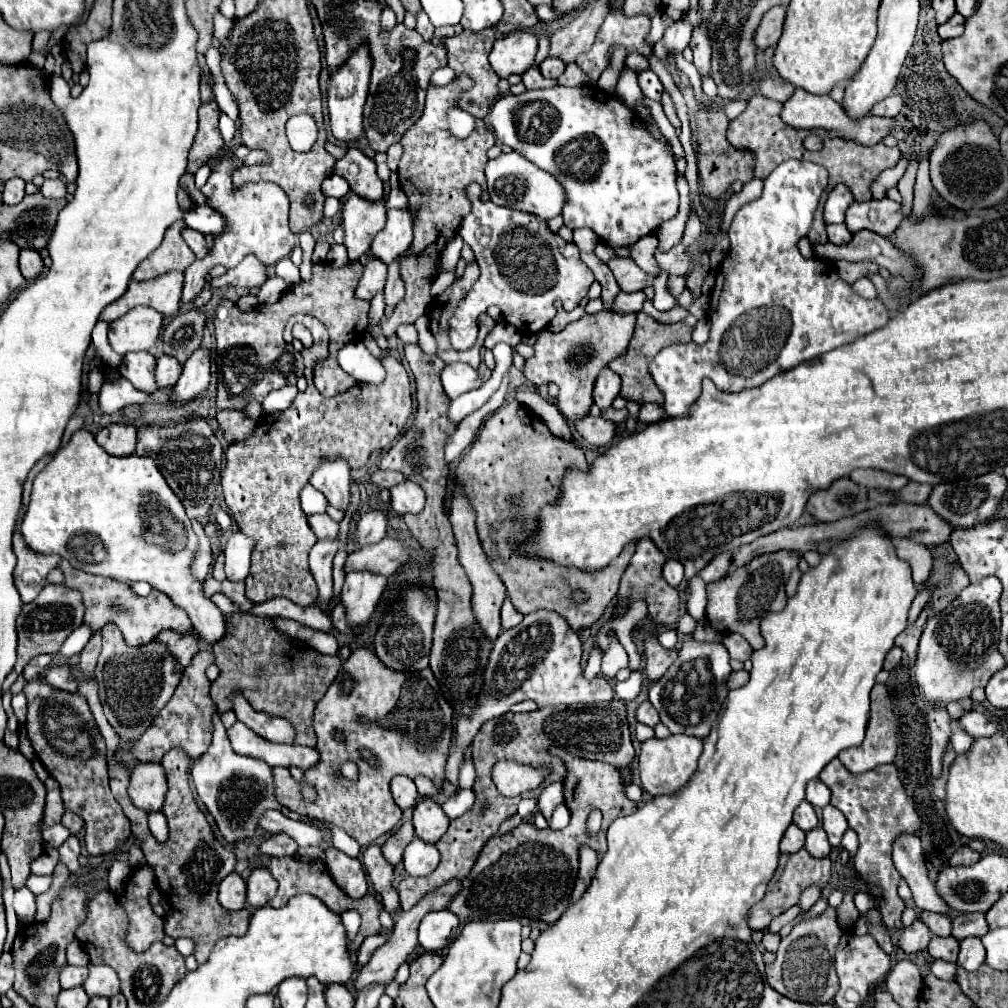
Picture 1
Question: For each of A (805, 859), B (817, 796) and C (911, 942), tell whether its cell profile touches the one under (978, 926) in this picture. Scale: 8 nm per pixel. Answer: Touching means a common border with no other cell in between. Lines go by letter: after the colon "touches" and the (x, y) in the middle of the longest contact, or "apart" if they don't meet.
A: apart
B: apart
C: apart

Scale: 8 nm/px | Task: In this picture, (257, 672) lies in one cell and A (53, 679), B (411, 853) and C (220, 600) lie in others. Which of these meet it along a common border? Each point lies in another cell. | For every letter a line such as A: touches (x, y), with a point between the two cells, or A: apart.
A: apart
B: apart
C: touches (232, 613)

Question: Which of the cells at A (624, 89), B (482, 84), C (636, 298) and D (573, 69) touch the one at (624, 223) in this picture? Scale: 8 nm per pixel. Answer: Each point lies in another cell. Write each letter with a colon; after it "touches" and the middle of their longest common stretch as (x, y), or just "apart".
A: touches (628, 107)
B: touches (490, 105)
C: apart
D: touches (571, 86)

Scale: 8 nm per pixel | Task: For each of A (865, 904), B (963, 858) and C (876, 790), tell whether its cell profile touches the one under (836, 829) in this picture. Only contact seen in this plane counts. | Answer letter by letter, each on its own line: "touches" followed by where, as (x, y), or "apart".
A: apart
B: apart
C: touches (841, 813)

